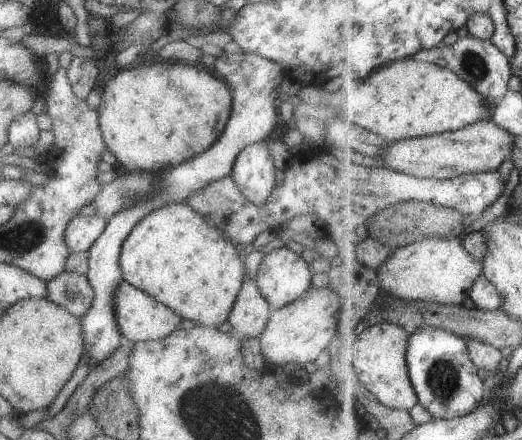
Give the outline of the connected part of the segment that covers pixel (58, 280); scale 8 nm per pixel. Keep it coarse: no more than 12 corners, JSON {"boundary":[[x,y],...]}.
{"boundary":[[63,270],[46,282],[46,297],[82,317],[93,291],[85,276]]}

